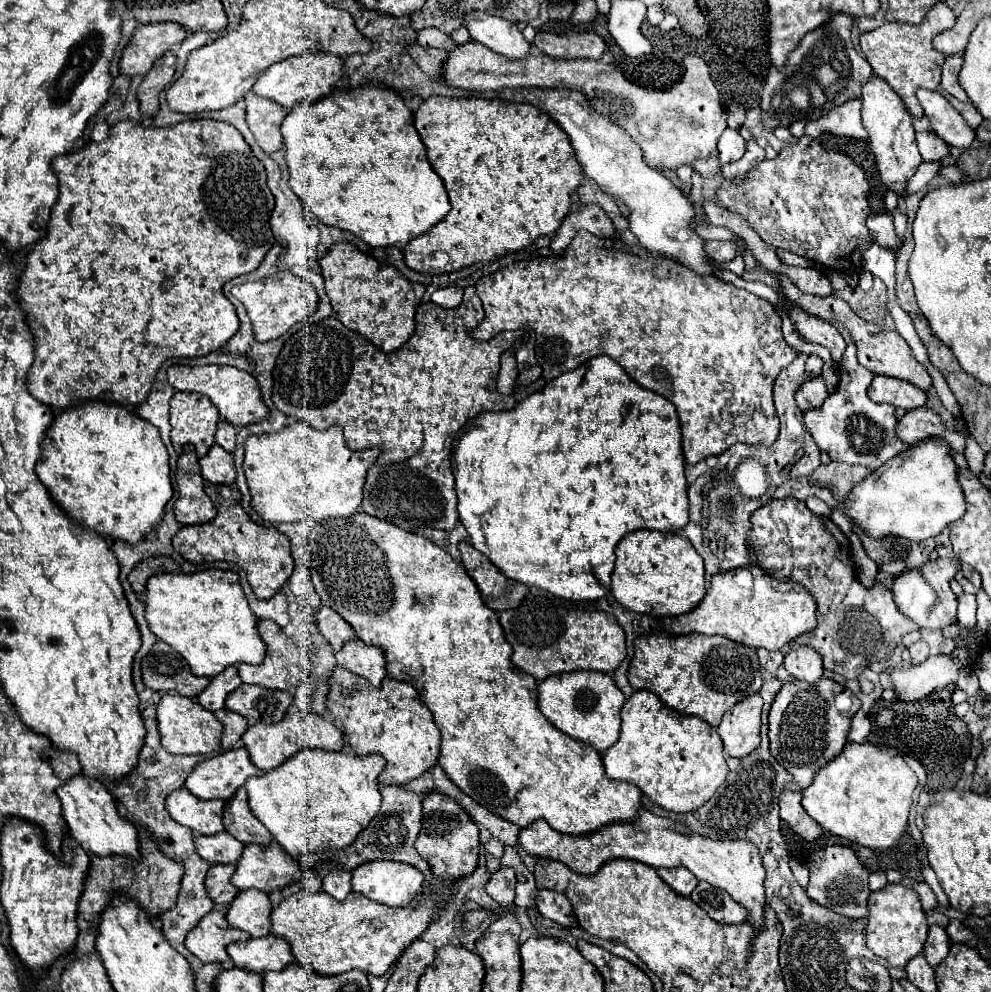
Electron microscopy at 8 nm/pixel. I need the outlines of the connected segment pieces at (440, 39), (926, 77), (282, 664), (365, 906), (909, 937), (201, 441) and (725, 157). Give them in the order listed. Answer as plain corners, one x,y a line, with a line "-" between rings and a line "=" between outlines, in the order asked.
426,27
426,29
418,31
416,41
418,41
422,47
438,47
438,49
446,49
446,51
452,51
452,47
456,47
456,43
450,41
448,35
444,35
444,33
442,33
440,29
436,29
436,27
=
936,3
928,15
924,17
922,23
918,25
908,25
908,23
886,23
874,31
866,32
860,36
861,49
872,65
874,73
888,81
888,85
902,97
906,109
914,117
922,117
922,107
916,99
916,89
936,89
940,85
940,73
942,73
942,63
944,55
932,47
932,39
950,29
956,23
954,11
946,3
=
260,619
258,621
258,633
260,633
262,641
268,647
266,659
260,665
240,663
238,665
238,673
240,673
242,681
250,683
250,685
260,685
260,681
262,681
264,687
268,685
270,689
282,689
282,691
288,691
288,693
294,695
296,689
310,677
310,673
312,673
312,659
290,637
286,637
284,631
270,619
=
424,885
416,907
388,907
370,901
360,893
350,893
344,901
336,901
328,893
300,891
286,897
270,915
272,933
286,939
294,957
320,975
338,975
348,969
360,969
370,975
384,975
390,965
416,941
440,911
440,899
=
888,883
884,889
870,893
866,933
870,951
886,959
892,967
904,967
912,957
920,955
926,943
928,923
918,893
902,883
=
174,393
170,401
170,425
172,445
182,451
184,445
194,445
196,455
204,457
214,445
214,433
218,423
216,405
200,393
=
726,129
718,141
718,151
720,151
720,163
726,165
726,163
732,163
732,161
738,161
744,153
746,153
746,141
744,137
740,135
738,129

